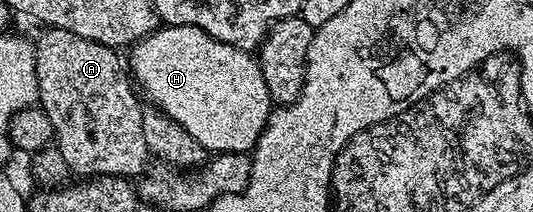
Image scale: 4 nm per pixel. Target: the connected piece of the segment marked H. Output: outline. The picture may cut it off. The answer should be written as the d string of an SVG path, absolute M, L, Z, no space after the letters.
M197 26L160 27L130 52L130 75L151 99L148 101L176 120L208 153L250 153L254 149L273 105L252 53L229 46Z

